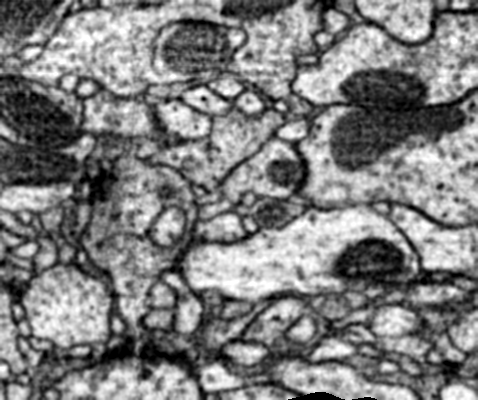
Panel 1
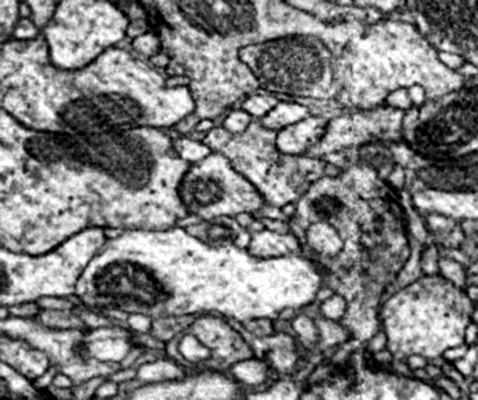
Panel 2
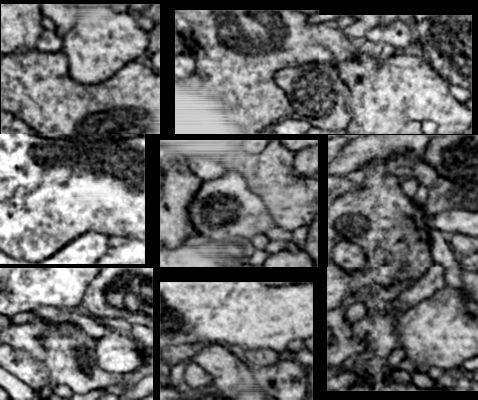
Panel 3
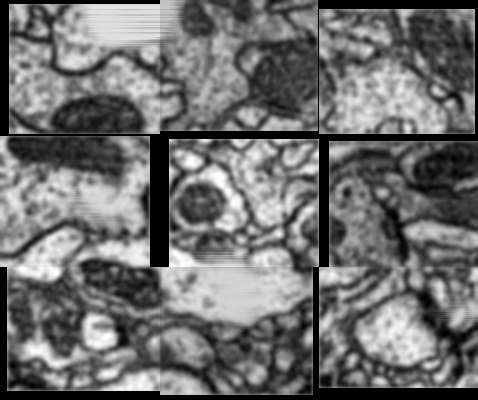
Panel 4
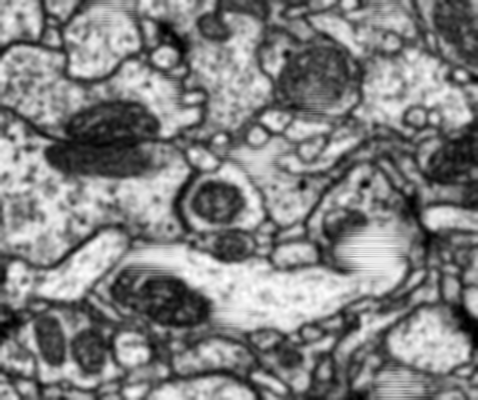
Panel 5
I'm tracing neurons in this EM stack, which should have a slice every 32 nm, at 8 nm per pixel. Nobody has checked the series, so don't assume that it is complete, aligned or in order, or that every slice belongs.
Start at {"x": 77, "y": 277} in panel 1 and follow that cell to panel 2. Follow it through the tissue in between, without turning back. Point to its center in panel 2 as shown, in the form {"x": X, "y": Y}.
{"x": 425, "y": 320}

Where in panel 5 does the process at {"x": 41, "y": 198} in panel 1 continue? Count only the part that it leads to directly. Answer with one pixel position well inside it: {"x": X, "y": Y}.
{"x": 450, "y": 217}

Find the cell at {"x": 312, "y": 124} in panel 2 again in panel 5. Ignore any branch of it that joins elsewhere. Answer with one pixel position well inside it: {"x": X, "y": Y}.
{"x": 310, "y": 150}

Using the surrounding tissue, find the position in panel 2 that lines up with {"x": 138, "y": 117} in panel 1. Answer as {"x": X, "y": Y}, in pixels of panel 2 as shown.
{"x": 348, "y": 131}

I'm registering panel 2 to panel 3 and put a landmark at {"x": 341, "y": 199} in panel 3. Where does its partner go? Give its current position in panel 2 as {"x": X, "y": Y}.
{"x": 316, "y": 181}

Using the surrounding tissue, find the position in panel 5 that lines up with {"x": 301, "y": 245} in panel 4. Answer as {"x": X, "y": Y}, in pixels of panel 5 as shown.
{"x": 321, "y": 240}

